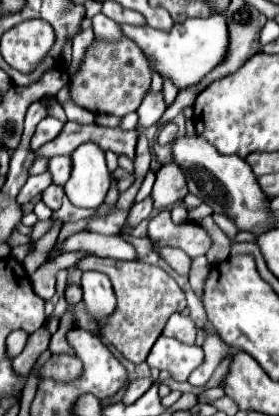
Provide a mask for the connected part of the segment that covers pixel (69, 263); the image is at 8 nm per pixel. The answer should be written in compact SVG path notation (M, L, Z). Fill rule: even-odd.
M71 251L71 253L63 253L55 259L47 259L29 279L31 279L31 285L35 289L35 293L41 297L41 299L51 299L55 293L53 293L53 283L55 283L55 275L61 271L61 269L67 269L67 267L73 267L81 257L85 257L89 253L83 253L83 251Z

